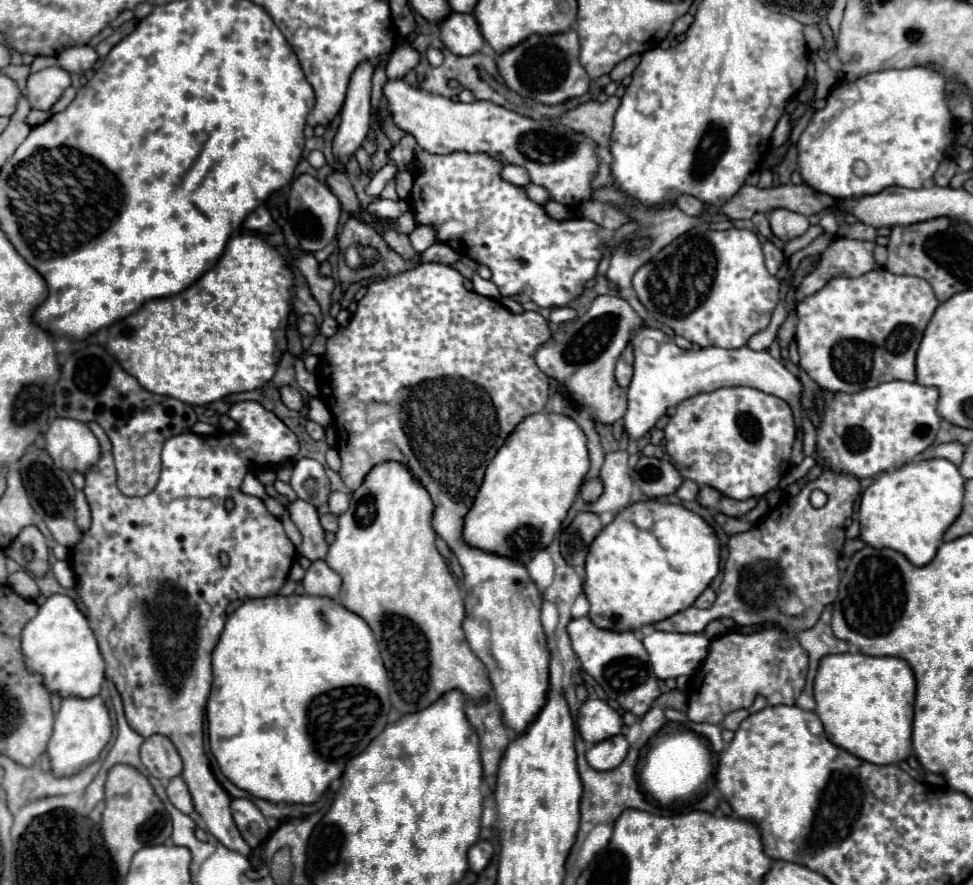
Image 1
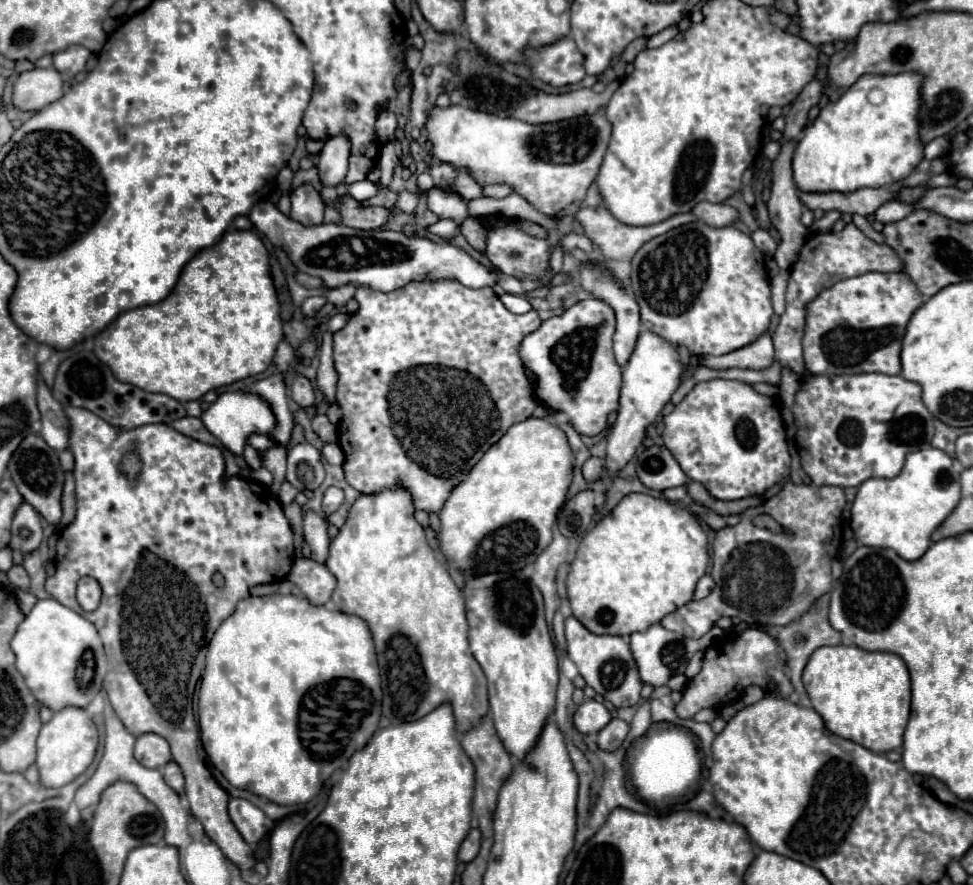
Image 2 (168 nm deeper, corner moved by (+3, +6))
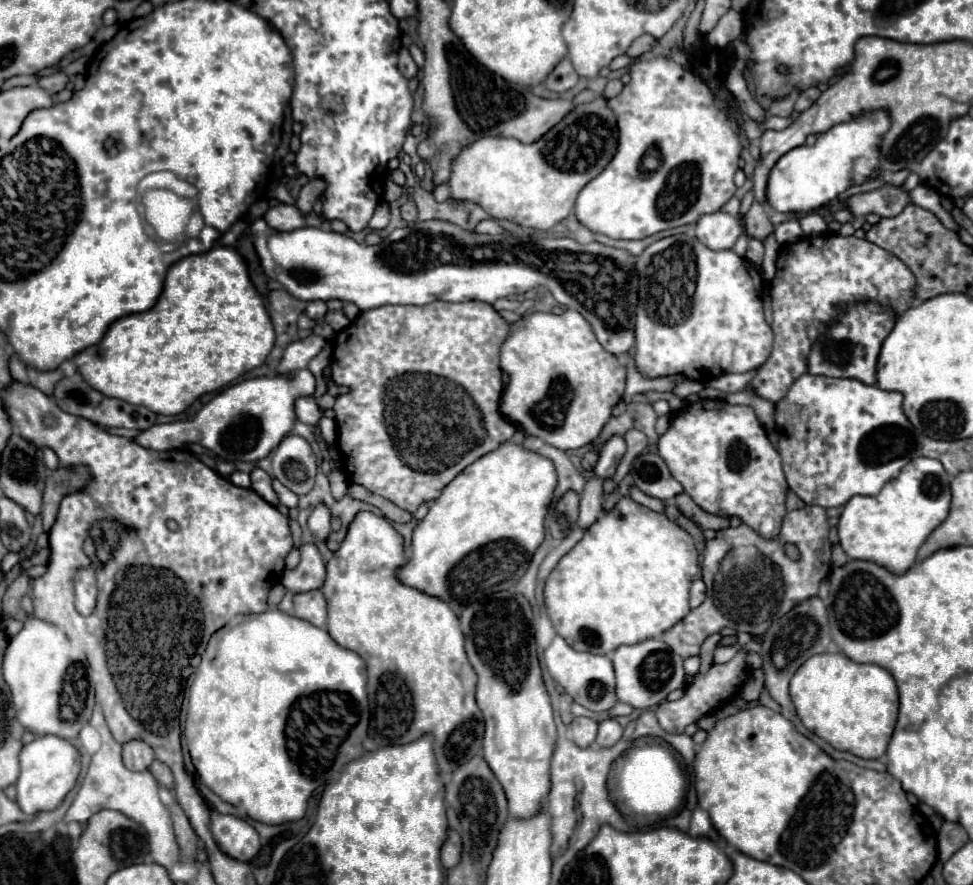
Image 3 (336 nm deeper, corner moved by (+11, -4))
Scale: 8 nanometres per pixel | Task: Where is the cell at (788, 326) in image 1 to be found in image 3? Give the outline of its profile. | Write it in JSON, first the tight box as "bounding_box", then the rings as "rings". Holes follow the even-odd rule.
{"bounding_box":[748,233,914,403],"rings":[[[826,233],[802,237],[780,251],[776,267],[770,291],[774,345],[768,361],[748,383],[752,391],[774,403],[780,401],[790,385],[808,371],[806,357],[812,341],[826,329],[828,321],[844,303],[872,299],[890,307],[896,315],[902,315],[902,311],[914,305],[914,275],[910,269],[906,269],[892,253],[886,253],[866,239],[856,239],[854,235],[844,237]]]}

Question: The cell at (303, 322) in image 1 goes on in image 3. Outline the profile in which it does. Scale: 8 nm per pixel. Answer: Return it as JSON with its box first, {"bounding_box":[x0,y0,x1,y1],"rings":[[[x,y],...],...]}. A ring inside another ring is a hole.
{"bounding_box":[304,301,326,319],"rings":[[[310,301],[304,309],[304,313],[310,317],[310,319],[322,319],[324,313],[326,313],[326,303],[324,301]]]}

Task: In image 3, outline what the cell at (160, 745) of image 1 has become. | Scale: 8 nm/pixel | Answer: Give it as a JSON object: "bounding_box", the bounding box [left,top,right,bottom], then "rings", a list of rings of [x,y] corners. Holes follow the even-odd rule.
{"bounding_box":[122,741,154,771],"rings":[[[128,741],[122,745],[122,757],[124,757],[124,765],[130,771],[146,771],[154,757],[154,751],[150,745],[146,745],[144,741]]]}

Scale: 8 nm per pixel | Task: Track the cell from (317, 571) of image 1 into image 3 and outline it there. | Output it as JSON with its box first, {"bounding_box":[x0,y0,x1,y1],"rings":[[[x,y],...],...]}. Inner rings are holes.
{"bounding_box":[294,589,326,627],"rings":[[[320,589],[294,595],[294,615],[312,625],[326,627],[326,599]]]}

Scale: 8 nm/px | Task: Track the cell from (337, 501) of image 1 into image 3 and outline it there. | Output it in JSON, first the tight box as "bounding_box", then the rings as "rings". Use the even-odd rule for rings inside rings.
{"bounding_box":[308,503,332,539],"rings":[[[324,503],[316,505],[316,509],[308,517],[308,527],[316,539],[326,539],[328,533],[332,531],[330,529],[330,517],[332,517],[332,513]]]}

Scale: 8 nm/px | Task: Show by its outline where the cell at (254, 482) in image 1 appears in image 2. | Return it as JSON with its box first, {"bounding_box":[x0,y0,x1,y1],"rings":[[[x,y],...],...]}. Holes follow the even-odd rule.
{"bounding_box":[200,391,276,455],"rings":[[[228,391],[222,393],[202,415],[200,415],[204,427],[216,437],[220,439],[220,443],[230,449],[234,455],[242,455],[244,445],[248,441],[248,437],[252,433],[270,433],[276,427],[276,419],[274,413],[270,409],[270,405],[256,393],[248,393],[248,391]]]}

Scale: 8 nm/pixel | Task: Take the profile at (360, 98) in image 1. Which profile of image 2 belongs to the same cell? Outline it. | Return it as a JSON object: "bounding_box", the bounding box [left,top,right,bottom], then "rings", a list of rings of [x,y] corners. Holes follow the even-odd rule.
{"bounding_box":[318,135,350,187],"rings":[[[344,135],[330,137],[324,143],[324,155],[320,151],[318,159],[318,175],[324,185],[336,187],[344,181],[348,171],[348,157],[350,157],[350,141]]]}

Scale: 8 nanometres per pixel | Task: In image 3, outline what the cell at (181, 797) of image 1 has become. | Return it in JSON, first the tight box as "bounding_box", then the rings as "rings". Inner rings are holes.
{"bounding_box":[150,761,174,789],"rings":[[[154,761],[150,765],[150,773],[154,775],[154,779],[164,785],[166,789],[174,789],[174,777],[172,777],[172,771],[162,763],[162,761]]]}

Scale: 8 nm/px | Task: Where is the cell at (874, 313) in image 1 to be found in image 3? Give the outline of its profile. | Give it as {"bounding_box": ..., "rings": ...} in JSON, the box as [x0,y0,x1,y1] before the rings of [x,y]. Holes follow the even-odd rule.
{"bounding_box":[808,301,896,385],"rings":[[[854,301],[828,323],[826,331],[814,341],[808,355],[808,373],[824,377],[848,377],[866,385],[876,385],[876,365],[884,339],[896,323],[894,311],[878,301]]]}

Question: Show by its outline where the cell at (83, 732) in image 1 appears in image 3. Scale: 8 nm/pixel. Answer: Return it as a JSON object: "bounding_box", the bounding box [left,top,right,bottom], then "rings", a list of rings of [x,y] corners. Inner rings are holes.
{"bounding_box":[16,735,80,813],"rings":[[[42,735],[20,751],[20,777],[16,781],[16,801],[24,813],[52,811],[56,809],[66,793],[76,785],[80,773],[80,753],[76,745],[58,735]]]}

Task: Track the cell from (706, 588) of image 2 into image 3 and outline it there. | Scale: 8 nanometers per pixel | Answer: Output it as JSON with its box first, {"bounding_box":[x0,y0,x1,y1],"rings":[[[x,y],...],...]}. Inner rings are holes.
{"bounding_box":[690,581,706,609],"rings":[[[694,581],[692,583],[692,589],[690,589],[690,607],[694,609],[694,607],[698,607],[702,601],[704,601],[704,591],[706,591],[706,587],[704,587],[704,581]]]}

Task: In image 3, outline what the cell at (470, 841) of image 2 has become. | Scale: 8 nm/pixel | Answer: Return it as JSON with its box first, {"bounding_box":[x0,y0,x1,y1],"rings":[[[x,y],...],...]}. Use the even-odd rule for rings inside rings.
{"bounding_box":[442,829,462,869],"rings":[[[450,829],[448,839],[442,845],[442,865],[446,869],[452,869],[460,863],[460,857],[462,857],[462,839],[454,829]]]}

